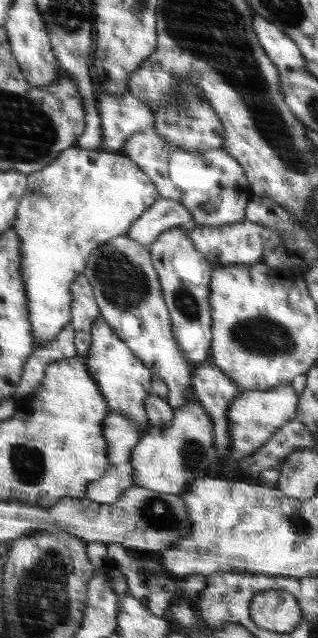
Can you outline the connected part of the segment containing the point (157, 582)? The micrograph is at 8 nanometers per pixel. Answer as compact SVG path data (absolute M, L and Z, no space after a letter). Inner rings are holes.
M116 542L108 543L106 548L108 559L116 562L116 566L120 566L120 570L124 572L125 584L128 585L130 593L135 595L140 602L143 602L152 614L162 617L166 609L171 606L172 596L186 594L186 596L196 599L196 596L200 596L200 591L206 587L206 578L203 575L191 574L188 576L188 580L184 580L184 582L172 582L161 563L130 557L126 551L127 548Z

